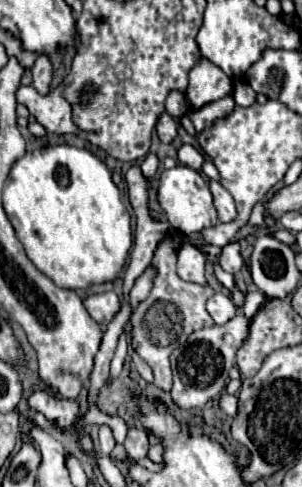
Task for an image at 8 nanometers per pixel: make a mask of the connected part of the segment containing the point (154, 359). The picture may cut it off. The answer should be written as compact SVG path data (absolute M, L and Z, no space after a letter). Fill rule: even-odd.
M173 229L173 235L169 233L159 243L155 257L153 257L153 265L159 269L159 277L155 279L153 291L143 303L139 303L139 307L131 315L131 323L133 323L131 347L153 369L155 385L163 391L169 391L173 387L173 375L171 375L171 365L169 365L169 355L173 353L173 349L183 345L193 331L213 325L213 319L205 309L205 303L213 295L213 289L209 285L203 287L203 285L187 283L175 273L179 247L181 247L181 233ZM147 317L149 317L149 327L147 327Z

